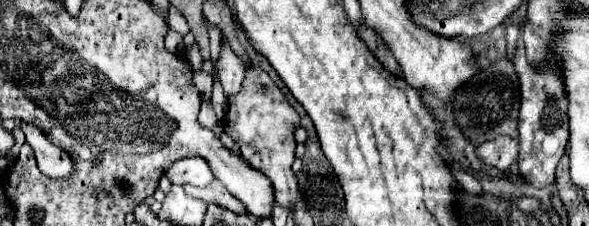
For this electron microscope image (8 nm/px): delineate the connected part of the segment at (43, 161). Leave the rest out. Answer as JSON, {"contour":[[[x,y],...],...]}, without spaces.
{"contour":[[[21,122],[19,128],[25,132],[27,144],[35,152],[39,170],[49,178],[67,178],[69,172],[73,170],[73,162],[69,160],[69,154],[65,154],[65,150],[55,146],[43,134],[43,130],[39,130],[39,126],[29,126],[27,122]]]}

